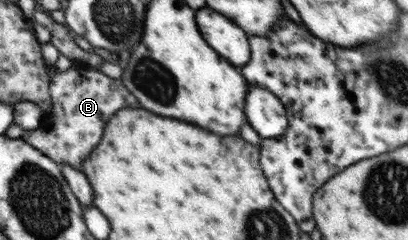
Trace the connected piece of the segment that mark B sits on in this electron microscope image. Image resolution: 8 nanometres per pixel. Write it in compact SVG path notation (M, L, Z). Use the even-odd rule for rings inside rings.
M68 68L66 71L52 70L51 79L52 109L45 122L35 130L27 130L22 137L36 149L56 161L60 167L69 165L82 170L83 161L101 142L106 123L120 110L140 108L138 99L120 79L106 76L100 69Z

